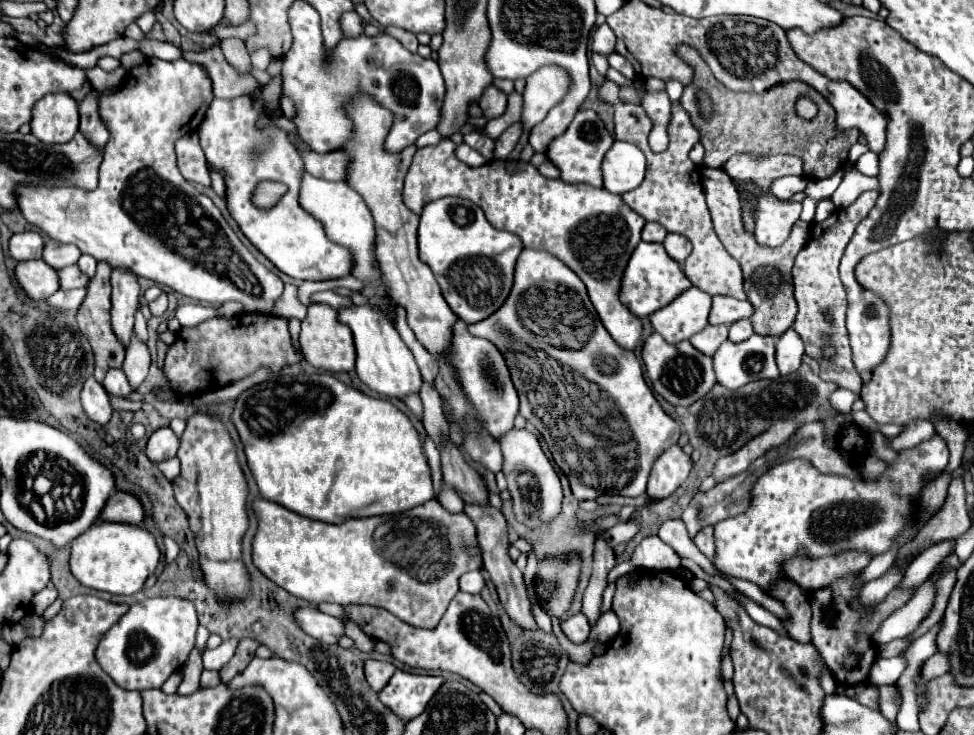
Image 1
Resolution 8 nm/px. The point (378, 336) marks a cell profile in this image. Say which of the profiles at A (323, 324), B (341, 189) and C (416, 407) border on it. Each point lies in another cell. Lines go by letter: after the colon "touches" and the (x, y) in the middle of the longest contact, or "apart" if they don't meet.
A: touches (352, 337)
B: touches (378, 311)
C: touches (411, 394)

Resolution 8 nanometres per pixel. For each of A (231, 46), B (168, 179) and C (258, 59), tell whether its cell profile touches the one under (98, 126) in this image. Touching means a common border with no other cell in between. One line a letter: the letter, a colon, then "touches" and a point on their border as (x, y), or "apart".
A: apart
B: touches (101, 116)
C: apart

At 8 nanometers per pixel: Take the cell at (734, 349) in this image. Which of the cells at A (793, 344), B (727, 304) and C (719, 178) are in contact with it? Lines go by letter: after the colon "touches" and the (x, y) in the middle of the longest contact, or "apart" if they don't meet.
A: touches (777, 367)
B: apart
C: touches (766, 335)

